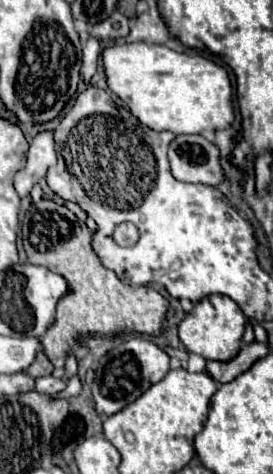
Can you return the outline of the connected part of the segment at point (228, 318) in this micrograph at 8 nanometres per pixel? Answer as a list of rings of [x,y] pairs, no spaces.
[[[209,295],[195,303],[187,317],[179,323],[179,339],[189,353],[197,353],[205,359],[227,361],[227,357],[235,357],[235,353],[239,351],[243,329],[245,317],[239,305],[235,305],[235,301],[227,295]]]

